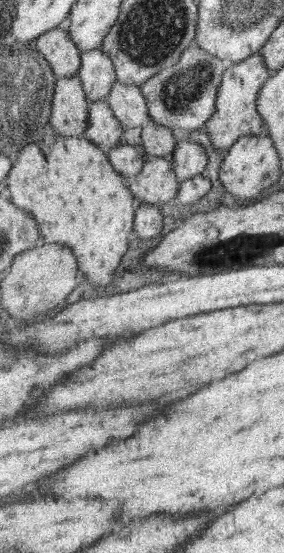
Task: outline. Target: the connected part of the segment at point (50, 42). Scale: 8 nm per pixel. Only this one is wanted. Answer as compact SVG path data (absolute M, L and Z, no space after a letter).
M67 18L66 22L57 26L55 30L43 34L35 42L37 50L49 60L59 80L77 75L82 65L82 51L71 39L70 24L71 18Z

